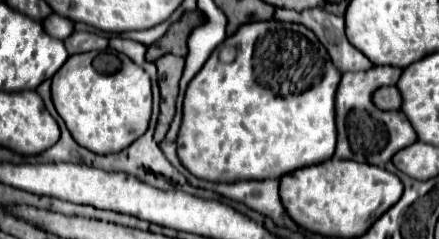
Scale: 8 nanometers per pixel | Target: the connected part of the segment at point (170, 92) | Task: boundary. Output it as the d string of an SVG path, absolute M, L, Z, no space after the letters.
M162 55L154 61L158 67L158 79L160 79L160 117L154 131L154 141L160 143L172 123L174 109L176 109L176 97L178 97L178 81L184 69L184 59L176 55Z

